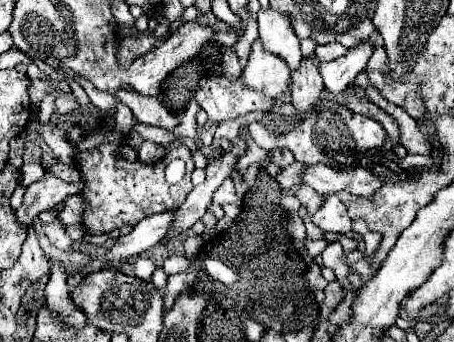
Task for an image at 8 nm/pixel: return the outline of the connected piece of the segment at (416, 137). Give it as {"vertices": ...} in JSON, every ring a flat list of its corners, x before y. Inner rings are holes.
{"vertices":[[361,71,361,75,357,75,357,79,353,79,353,85,361,87,377,107,381,107,385,113,389,113,397,121,399,139,401,139,401,145,407,149,407,153,421,153,421,155,431,153,431,147,433,147,431,139,425,137,419,123,415,119,409,119,409,115,405,115,403,107,397,107,395,103,389,103,381,93,377,93,377,87,373,87,369,83,367,71]]}

